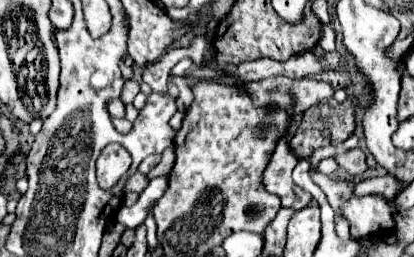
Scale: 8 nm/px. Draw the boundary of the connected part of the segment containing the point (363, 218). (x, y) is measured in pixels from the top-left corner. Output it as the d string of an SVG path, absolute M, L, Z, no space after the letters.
M326 146L326 148L318 148L312 156L310 156L310 164L312 164L312 180L322 188L322 192L326 194L330 206L336 212L342 212L348 220L350 220L350 236L352 240L364 240L364 238L372 236L381 236L383 233L391 233L394 230L394 218L392 218L392 206L388 204L388 200L382 194L368 194L368 196L356 196L354 194L354 178L352 176L324 176L318 172L318 162L322 158L334 158L336 156L336 146Z

